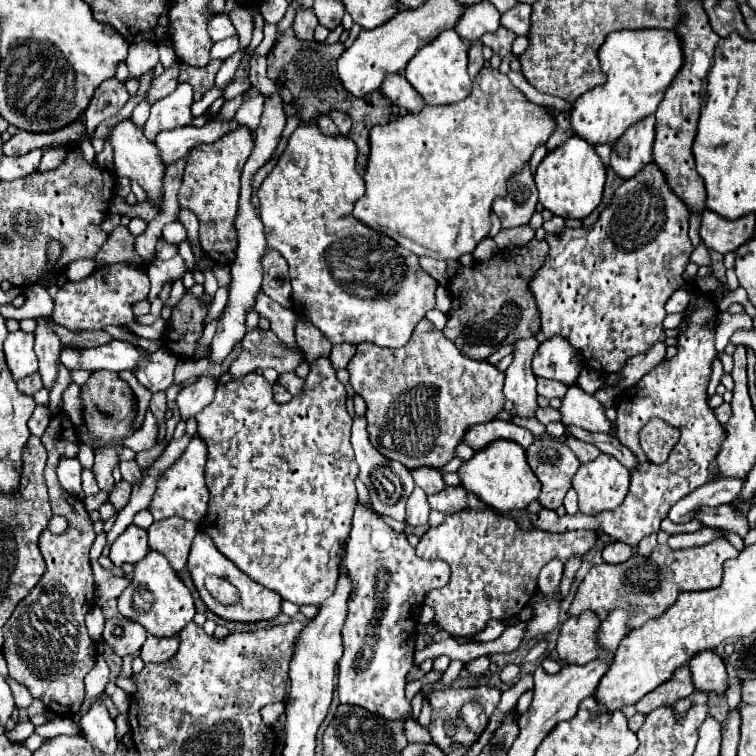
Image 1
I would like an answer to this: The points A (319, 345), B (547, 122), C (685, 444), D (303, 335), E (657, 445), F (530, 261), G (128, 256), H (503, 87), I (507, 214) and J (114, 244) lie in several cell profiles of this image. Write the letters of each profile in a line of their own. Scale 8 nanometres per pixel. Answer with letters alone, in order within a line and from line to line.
A D
B H
C
E
F
G J
I

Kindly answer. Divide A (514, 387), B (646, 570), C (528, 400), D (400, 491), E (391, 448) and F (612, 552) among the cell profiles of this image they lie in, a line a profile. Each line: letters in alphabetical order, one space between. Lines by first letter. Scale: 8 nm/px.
A C
B
D
E
F

